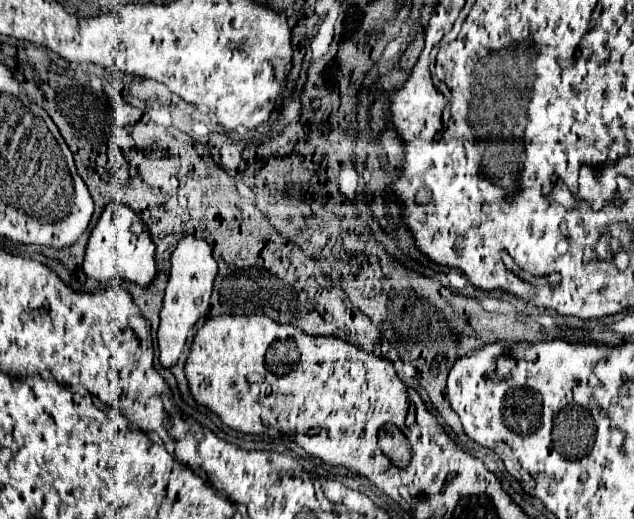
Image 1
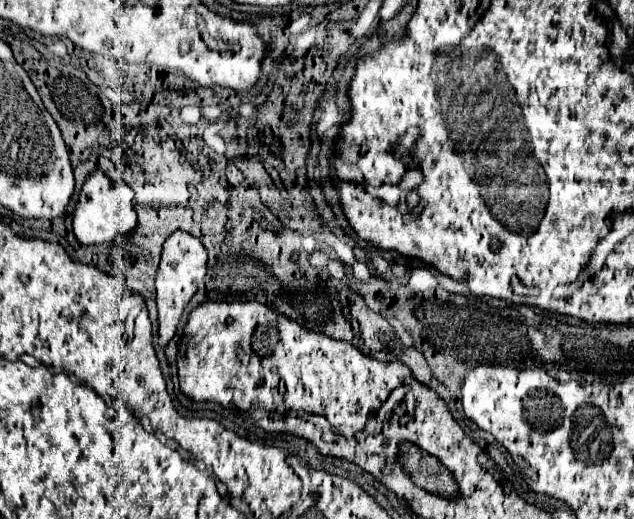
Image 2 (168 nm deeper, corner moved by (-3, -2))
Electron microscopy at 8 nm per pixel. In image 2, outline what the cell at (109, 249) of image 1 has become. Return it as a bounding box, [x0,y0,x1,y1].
[72,169,136,245]

